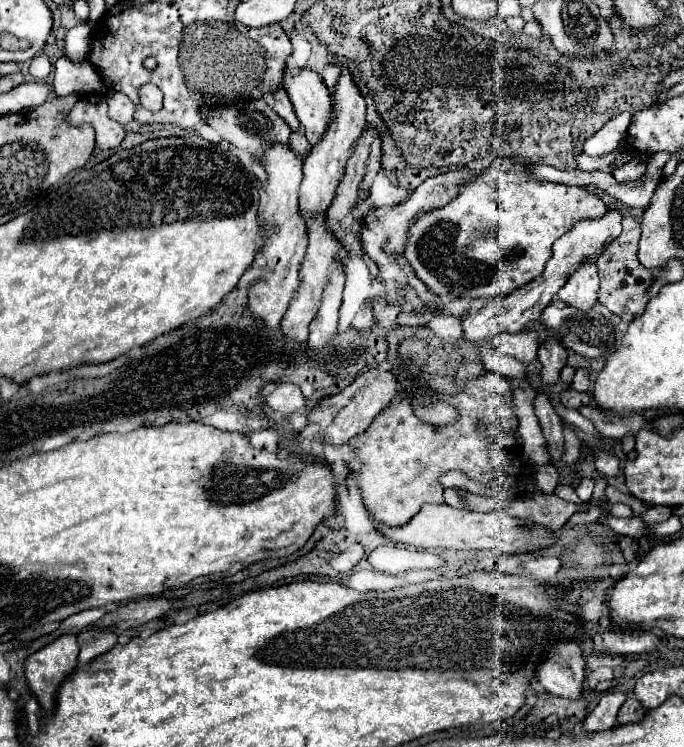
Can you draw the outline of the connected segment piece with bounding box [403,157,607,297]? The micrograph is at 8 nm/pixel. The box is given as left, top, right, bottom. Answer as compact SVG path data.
M499 157L491 169L477 175L467 185L459 185L459 197L445 207L421 213L409 225L405 259L415 269L417 277L441 297L497 297L509 295L517 287L533 281L543 273L552 255L552 245L581 219L597 219L607 211L605 203L585 187L551 183L529 175L527 159Z

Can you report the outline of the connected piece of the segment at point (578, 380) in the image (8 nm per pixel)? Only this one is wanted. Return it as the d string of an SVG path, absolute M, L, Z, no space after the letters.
M577 369L571 387L575 391L589 391L589 373L587 373L587 369Z

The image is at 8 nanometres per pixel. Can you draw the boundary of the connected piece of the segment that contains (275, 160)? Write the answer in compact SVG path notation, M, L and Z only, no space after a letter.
M265 145L263 165L267 171L267 179L261 187L263 193L263 217L267 227L267 237L261 249L267 265L273 267L269 277L257 281L249 291L249 311L257 321L267 323L269 327L279 327L291 297L299 287L299 265L305 257L307 249L307 233L305 219L299 215L299 183L301 183L301 153L295 153L289 145Z

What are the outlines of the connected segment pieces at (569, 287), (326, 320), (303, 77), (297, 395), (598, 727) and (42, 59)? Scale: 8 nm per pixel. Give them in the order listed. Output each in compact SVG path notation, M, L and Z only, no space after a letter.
M585 257L581 267L559 289L557 297L575 309L591 309L595 305L597 291L599 291L599 277L595 259Z
M333 259L333 263L329 265L329 283L325 285L319 313L309 325L311 349L321 349L327 345L327 341L331 341L331 337L335 337L343 287L345 287L345 267L339 259Z
M303 67L297 71L285 69L283 87L295 107L299 123L303 125L305 137L311 145L317 145L331 121L333 97L327 85L317 71Z
M277 383L269 389L269 395L265 395L267 407L271 407L275 413L281 413L283 417L289 417L295 411L305 409L305 397L301 389L295 383Z
M605 693L597 707L585 717L583 731L607 731L617 725L617 713L619 707L625 701L625 693Z
M44 54L34 57L29 67L30 74L37 80L43 80L52 70L53 65L50 63L49 58Z

